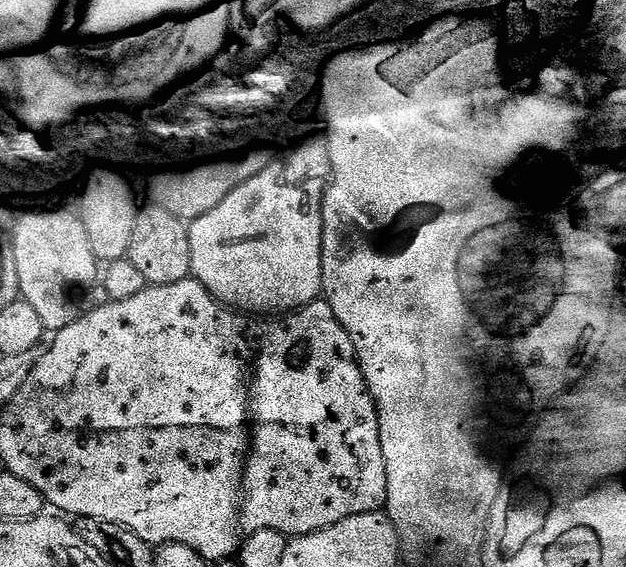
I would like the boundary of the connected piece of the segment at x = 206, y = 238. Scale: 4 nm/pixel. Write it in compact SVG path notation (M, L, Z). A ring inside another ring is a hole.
M271 161L219 197L207 213L199 213L199 217L188 220L184 228L188 274L204 285L218 301L238 312L273 313L276 307L296 308L318 294L322 272L321 226L317 212L317 180L312 174L287 183L279 178L277 166Z

